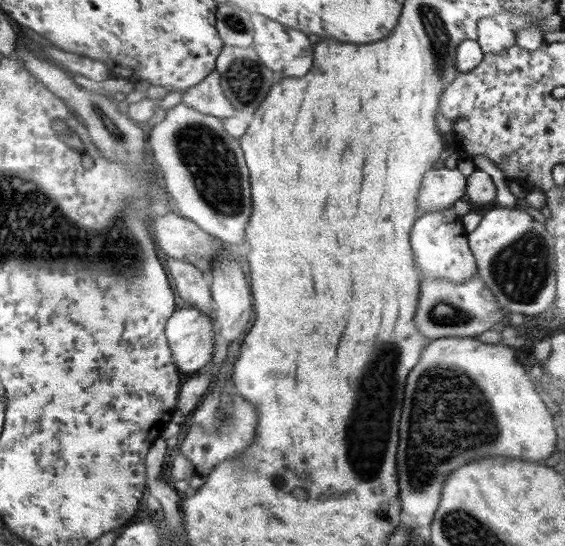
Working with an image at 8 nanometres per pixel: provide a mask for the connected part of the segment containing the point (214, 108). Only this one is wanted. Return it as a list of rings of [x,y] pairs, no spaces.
[[[216,71],[209,73],[198,85],[189,87],[182,94],[183,102],[188,107],[221,120],[235,115],[237,111],[226,99]]]

